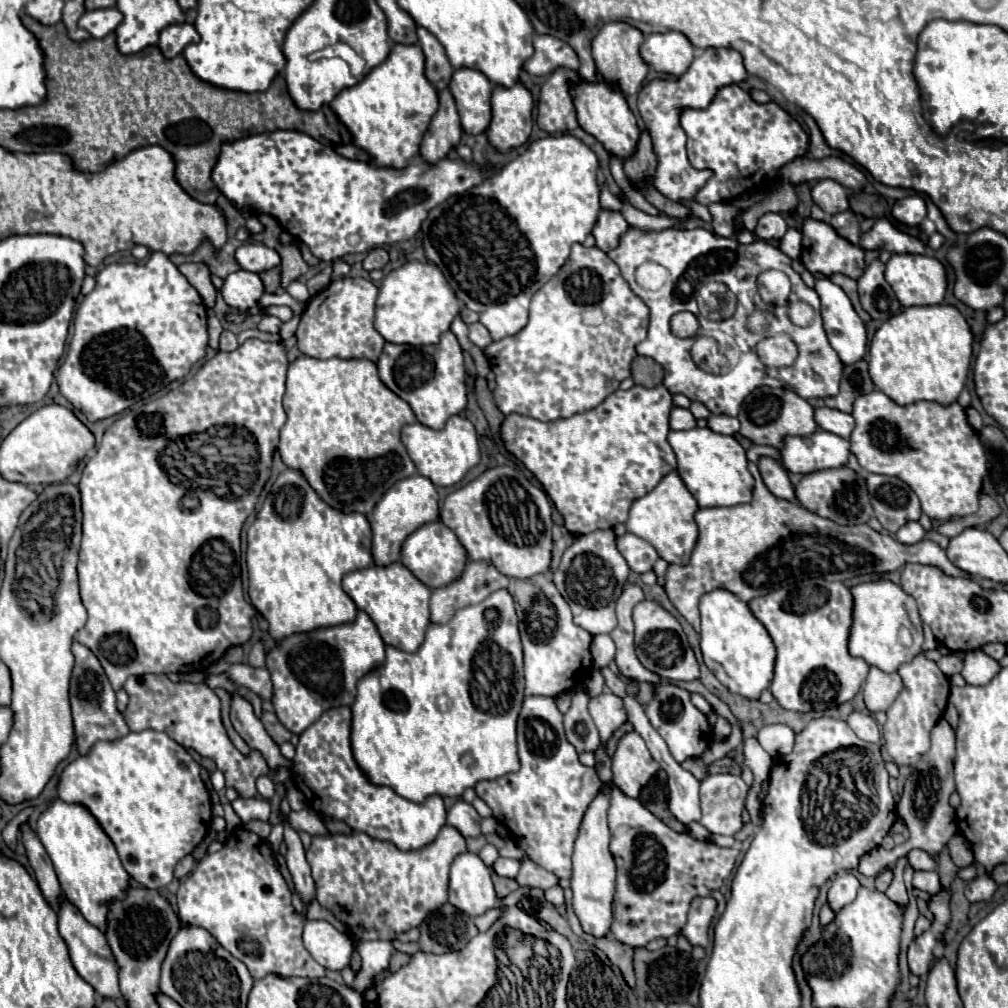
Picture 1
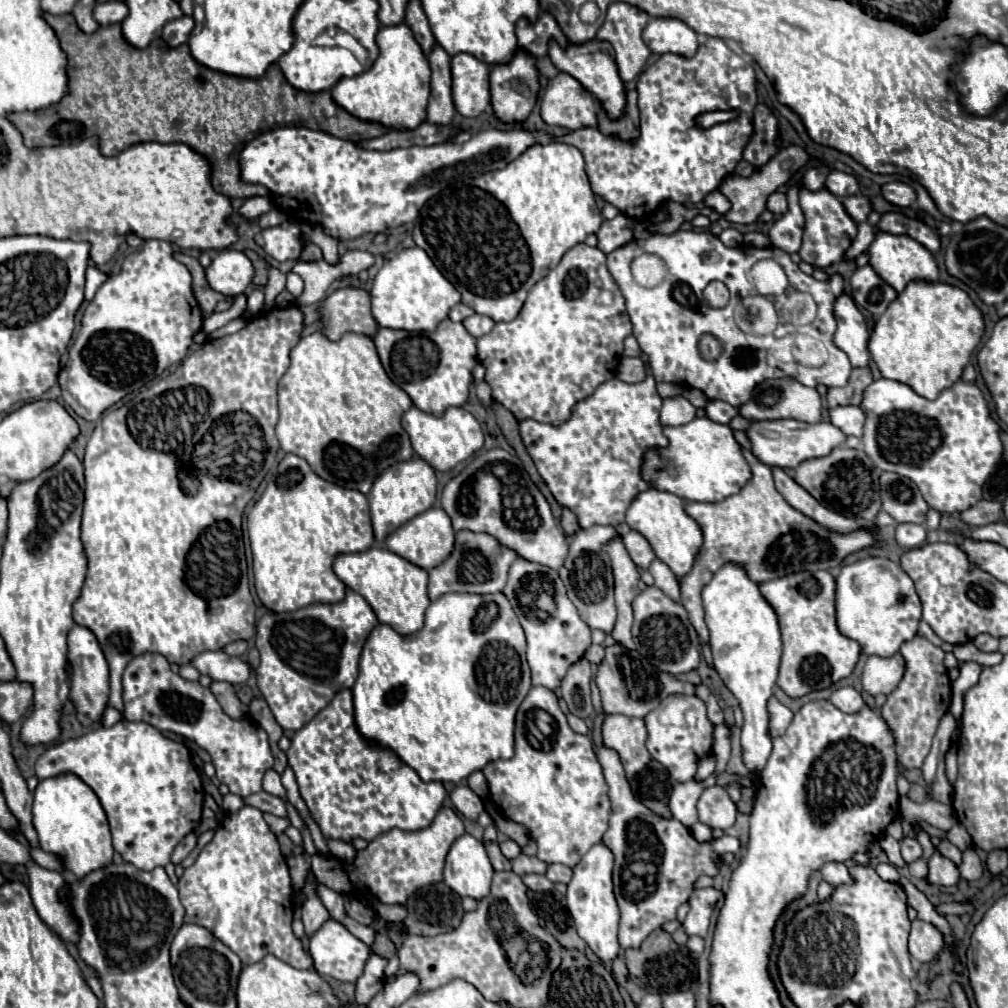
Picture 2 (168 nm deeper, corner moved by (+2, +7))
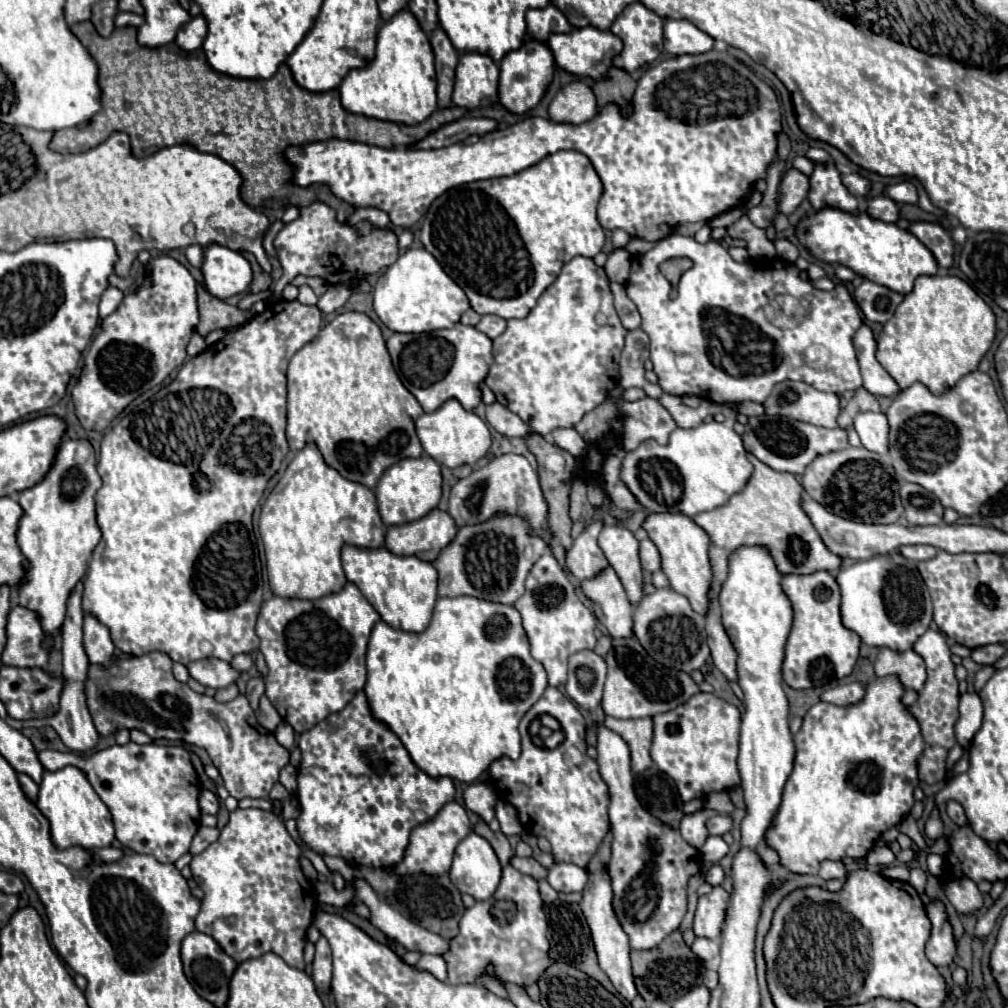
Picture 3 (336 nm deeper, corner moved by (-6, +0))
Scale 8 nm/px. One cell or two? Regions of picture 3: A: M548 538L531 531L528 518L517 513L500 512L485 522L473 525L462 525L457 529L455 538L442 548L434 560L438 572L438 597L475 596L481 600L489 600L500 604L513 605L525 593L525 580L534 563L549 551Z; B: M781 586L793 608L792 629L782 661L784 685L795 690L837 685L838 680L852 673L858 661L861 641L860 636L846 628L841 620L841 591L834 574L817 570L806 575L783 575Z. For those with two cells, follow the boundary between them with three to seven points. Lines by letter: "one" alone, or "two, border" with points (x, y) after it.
A: one
B: one

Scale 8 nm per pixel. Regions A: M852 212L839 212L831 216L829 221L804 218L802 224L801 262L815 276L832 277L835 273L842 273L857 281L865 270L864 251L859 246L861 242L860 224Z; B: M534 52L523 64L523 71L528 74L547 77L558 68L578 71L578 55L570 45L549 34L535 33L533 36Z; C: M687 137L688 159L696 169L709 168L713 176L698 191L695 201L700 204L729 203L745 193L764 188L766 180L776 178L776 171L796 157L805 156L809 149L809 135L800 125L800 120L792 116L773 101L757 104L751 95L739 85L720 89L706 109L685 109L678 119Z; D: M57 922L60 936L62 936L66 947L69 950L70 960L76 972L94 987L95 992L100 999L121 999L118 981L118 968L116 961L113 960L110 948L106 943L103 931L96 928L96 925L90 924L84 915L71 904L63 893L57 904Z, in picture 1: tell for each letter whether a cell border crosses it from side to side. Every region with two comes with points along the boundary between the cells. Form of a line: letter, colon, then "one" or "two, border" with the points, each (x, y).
A: two, border (829, 221), (846, 239), (858, 244)
B: one
C: one
D: one

